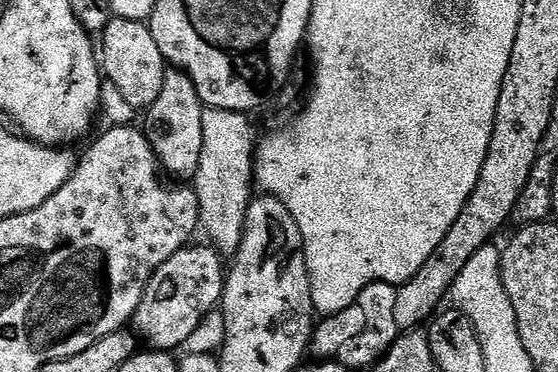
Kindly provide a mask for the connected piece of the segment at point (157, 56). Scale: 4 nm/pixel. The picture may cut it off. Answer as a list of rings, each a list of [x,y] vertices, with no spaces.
[[[111,17],[110,23],[101,32],[100,41],[100,69],[105,81],[114,86],[136,112],[149,110],[152,104],[156,104],[160,88],[164,88],[164,76],[168,69],[166,58],[160,52],[149,25]]]

